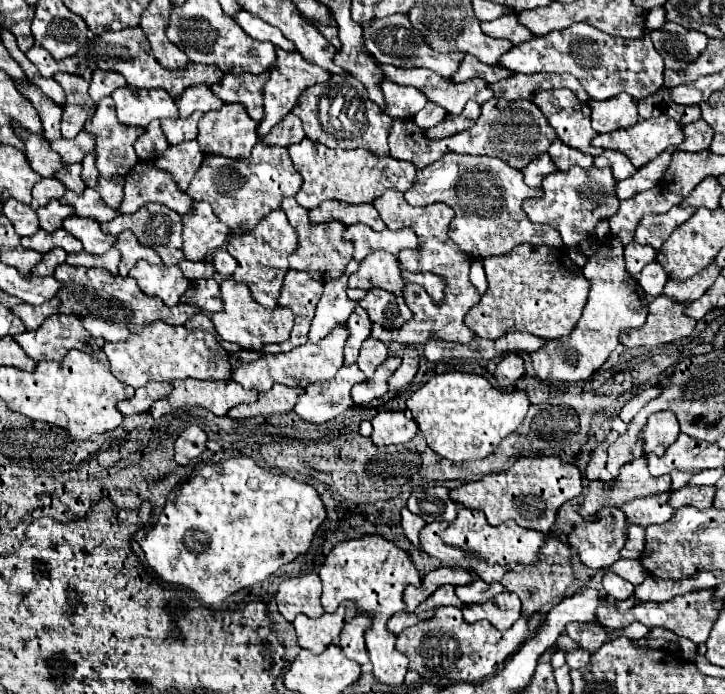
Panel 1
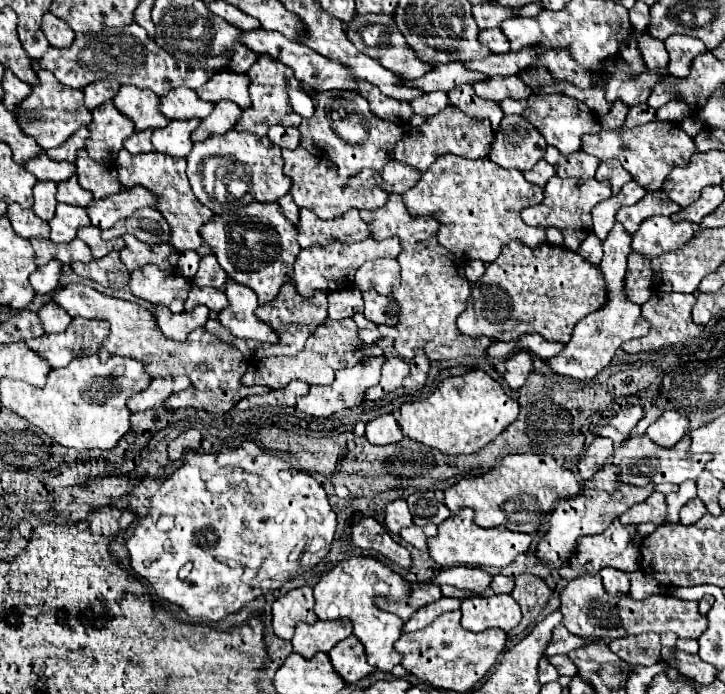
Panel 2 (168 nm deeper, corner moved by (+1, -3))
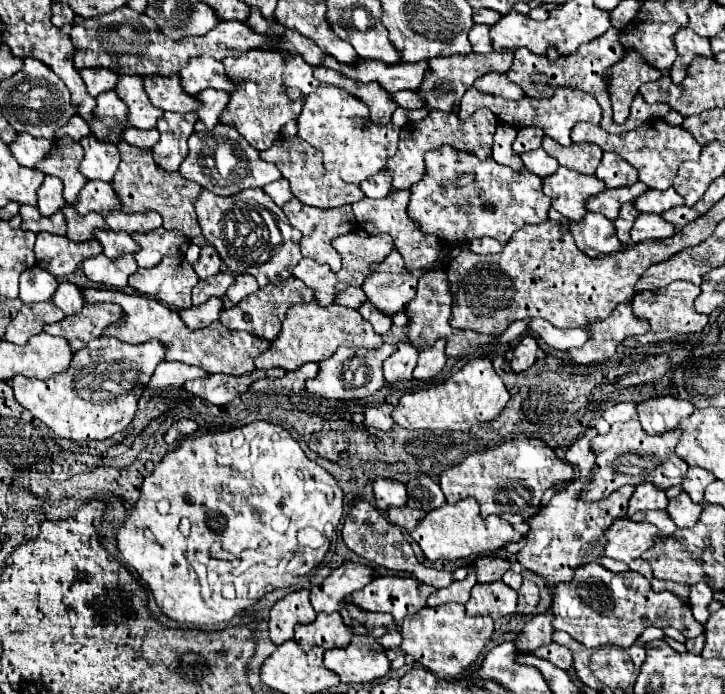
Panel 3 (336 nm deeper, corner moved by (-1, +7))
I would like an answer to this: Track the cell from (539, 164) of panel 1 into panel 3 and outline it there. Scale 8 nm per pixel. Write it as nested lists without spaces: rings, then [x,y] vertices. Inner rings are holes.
[[[539,148],[539,150],[535,150],[535,152],[521,154],[521,160],[523,160],[523,164],[525,164],[525,168],[527,168],[527,170],[531,170],[531,172],[539,174],[541,178],[551,176],[551,174],[559,168],[557,160],[555,160],[555,158],[551,158],[543,148]]]

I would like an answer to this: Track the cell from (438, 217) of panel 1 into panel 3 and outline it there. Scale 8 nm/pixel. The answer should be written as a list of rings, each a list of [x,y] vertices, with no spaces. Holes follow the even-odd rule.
[[[393,190],[389,196],[385,196],[381,200],[363,198],[363,200],[355,202],[353,212],[355,212],[359,226],[363,230],[367,230],[369,234],[385,234],[387,232],[393,236],[395,250],[399,250],[399,254],[403,256],[405,268],[409,272],[415,272],[415,270],[423,272],[419,276],[417,296],[407,306],[407,314],[409,314],[407,340],[409,340],[409,344],[415,348],[427,348],[435,340],[445,338],[445,342],[447,342],[445,354],[447,354],[447,358],[455,358],[471,348],[485,344],[510,343],[525,333],[531,318],[511,323],[504,332],[501,332],[500,336],[484,335],[473,332],[473,330],[457,330],[449,324],[451,310],[453,310],[453,294],[451,294],[451,284],[447,278],[447,262],[443,260],[443,242],[435,234],[425,234],[421,230],[421,226],[409,218],[407,204],[409,204],[409,190]]]

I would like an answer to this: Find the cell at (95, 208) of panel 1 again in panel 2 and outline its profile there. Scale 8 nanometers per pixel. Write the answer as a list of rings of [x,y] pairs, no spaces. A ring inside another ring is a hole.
[[[73,174],[71,180],[65,180],[65,184],[57,186],[57,200],[65,202],[65,204],[75,204],[75,206],[85,208],[93,200],[93,194],[89,190],[83,190],[79,186],[77,176]]]

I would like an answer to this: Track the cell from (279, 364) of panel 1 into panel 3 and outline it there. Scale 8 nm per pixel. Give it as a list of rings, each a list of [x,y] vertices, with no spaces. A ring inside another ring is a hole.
[[[317,302],[309,304],[295,304],[287,310],[283,320],[283,328],[275,342],[255,358],[255,368],[269,370],[269,368],[283,368],[287,372],[297,370],[305,362],[323,362],[335,354],[339,346],[349,348],[379,348],[383,346],[381,336],[369,326],[369,322],[359,314],[359,310],[345,308],[345,306],[321,306]]]

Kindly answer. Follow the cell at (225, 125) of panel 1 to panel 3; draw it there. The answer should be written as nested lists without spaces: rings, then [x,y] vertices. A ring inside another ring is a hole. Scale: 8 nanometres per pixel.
[[[203,90],[199,92],[199,100],[203,106],[197,110],[199,120],[195,124],[195,132],[211,130],[221,122],[221,114],[229,104],[229,94],[223,90]]]

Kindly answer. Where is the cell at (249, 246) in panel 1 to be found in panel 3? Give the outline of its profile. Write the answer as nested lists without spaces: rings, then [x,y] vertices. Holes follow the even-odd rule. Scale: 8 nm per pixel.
[[[263,188],[241,190],[235,196],[215,196],[209,190],[203,190],[199,202],[195,202],[195,210],[205,240],[217,248],[227,268],[235,274],[255,276],[261,288],[269,282],[285,282],[295,264],[303,258],[299,250],[299,230],[281,218],[283,210],[267,198]]]

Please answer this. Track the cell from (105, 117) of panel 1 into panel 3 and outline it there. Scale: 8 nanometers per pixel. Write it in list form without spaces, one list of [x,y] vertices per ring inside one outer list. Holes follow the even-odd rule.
[[[111,90],[111,92],[103,92],[103,94],[97,96],[97,108],[95,108],[93,116],[95,116],[97,120],[113,118],[117,124],[123,124],[123,126],[127,128],[127,126],[129,126],[129,122],[127,122],[129,114],[127,114],[127,112],[129,112],[127,106],[125,106],[125,104],[121,102],[121,98]]]

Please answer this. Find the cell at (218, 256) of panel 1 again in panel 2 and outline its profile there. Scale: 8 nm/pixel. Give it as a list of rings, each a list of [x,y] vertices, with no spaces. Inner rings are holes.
[[[205,254],[201,258],[201,266],[193,278],[193,284],[197,286],[213,286],[213,288],[223,288],[227,282],[225,270],[217,264],[217,258],[213,254]]]

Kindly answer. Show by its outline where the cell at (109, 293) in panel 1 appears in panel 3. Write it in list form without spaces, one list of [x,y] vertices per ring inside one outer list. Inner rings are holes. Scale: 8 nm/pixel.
[[[211,298],[201,306],[191,306],[187,310],[179,310],[179,316],[189,328],[203,328],[203,326],[209,326],[211,322],[215,322],[219,318],[221,310],[223,310],[221,300]]]

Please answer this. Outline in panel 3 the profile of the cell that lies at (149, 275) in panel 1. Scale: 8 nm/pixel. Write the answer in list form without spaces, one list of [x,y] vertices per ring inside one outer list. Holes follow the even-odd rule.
[[[163,258],[153,268],[139,268],[129,278],[137,292],[175,308],[191,308],[191,288],[199,282],[185,258]]]

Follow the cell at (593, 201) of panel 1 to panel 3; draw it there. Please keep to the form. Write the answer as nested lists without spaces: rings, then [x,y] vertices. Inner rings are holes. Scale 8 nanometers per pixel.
[[[559,168],[555,174],[543,178],[543,194],[551,198],[551,204],[557,212],[573,222],[581,222],[589,212],[585,208],[587,200],[605,190],[605,182],[597,176],[585,176],[565,168]]]

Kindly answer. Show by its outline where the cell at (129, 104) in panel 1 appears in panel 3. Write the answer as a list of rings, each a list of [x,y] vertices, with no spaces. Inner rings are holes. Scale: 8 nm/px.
[[[119,76],[115,92],[127,104],[129,124],[133,128],[151,130],[151,128],[157,126],[157,120],[163,116],[163,110],[151,106],[147,92],[145,92],[145,86],[143,86],[143,78],[139,78],[139,76]]]

